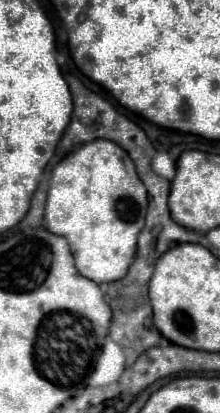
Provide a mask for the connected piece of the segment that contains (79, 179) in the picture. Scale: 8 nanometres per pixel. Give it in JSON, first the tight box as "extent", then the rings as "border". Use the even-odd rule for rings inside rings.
{"extent":[46,140,148,284],"border":[[[92,140],[78,146],[52,170],[46,228],[64,236],[74,254],[76,268],[96,284],[114,282],[126,276],[136,254],[136,240],[144,228],[148,194],[144,200],[140,182],[130,156],[112,140]]]}

